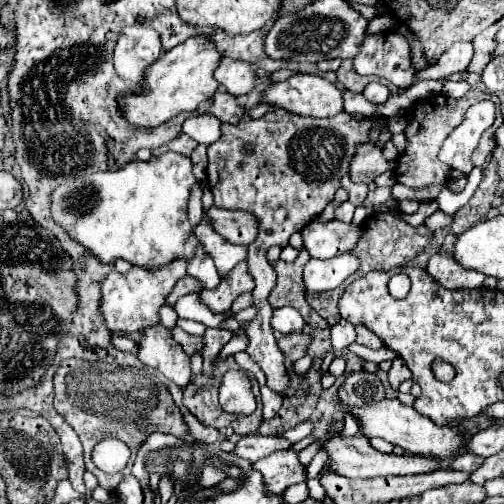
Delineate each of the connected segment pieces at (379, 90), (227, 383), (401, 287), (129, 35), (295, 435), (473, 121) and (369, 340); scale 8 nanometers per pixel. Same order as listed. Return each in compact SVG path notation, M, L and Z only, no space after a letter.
M370 83L370 85L366 85L362 95L372 103L384 103L390 97L390 89L382 83Z
M224 373L220 383L220 405L228 413L250 415L256 409L256 401L250 389L246 373Z
M403 273L395 274L388 283L390 294L397 299L403 299L409 293L411 281L409 277Z
M124 27L114 47L114 69L130 85L136 87L140 73L162 55L160 35L152 27Z
M303 422L286 432L276 434L276 436L286 438L293 444L304 439L307 436L310 436L312 433L312 429L313 429L312 423Z
M480 101L472 105L464 115L464 121L456 127L456 131L446 137L438 159L450 165L452 169L468 175L472 171L470 155L480 143L480 135L494 123L494 113L496 107L492 101Z
M356 325L356 333L358 333L358 339L356 343L364 345L364 347L370 347L370 349L380 349L384 343L380 341L380 337L376 337L370 329L366 329L364 325Z

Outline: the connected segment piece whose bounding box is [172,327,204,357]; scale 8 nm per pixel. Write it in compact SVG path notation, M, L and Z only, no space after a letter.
M174 327L174 329L172 329L172 337L174 337L174 341L178 341L178 343L182 345L184 353L186 353L188 357L192 357L194 353L200 353L200 355L202 355L202 351L204 351L204 337L190 335L190 333L182 331L180 327Z

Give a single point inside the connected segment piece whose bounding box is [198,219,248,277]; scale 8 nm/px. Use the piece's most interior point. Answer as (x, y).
(225, 256)

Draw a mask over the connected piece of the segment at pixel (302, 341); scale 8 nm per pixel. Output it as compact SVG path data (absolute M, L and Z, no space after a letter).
M300 331L300 333L284 335L282 339L278 339L278 345L280 345L280 351L286 355L286 359L296 361L296 359L306 355L310 341L312 341L312 335Z

